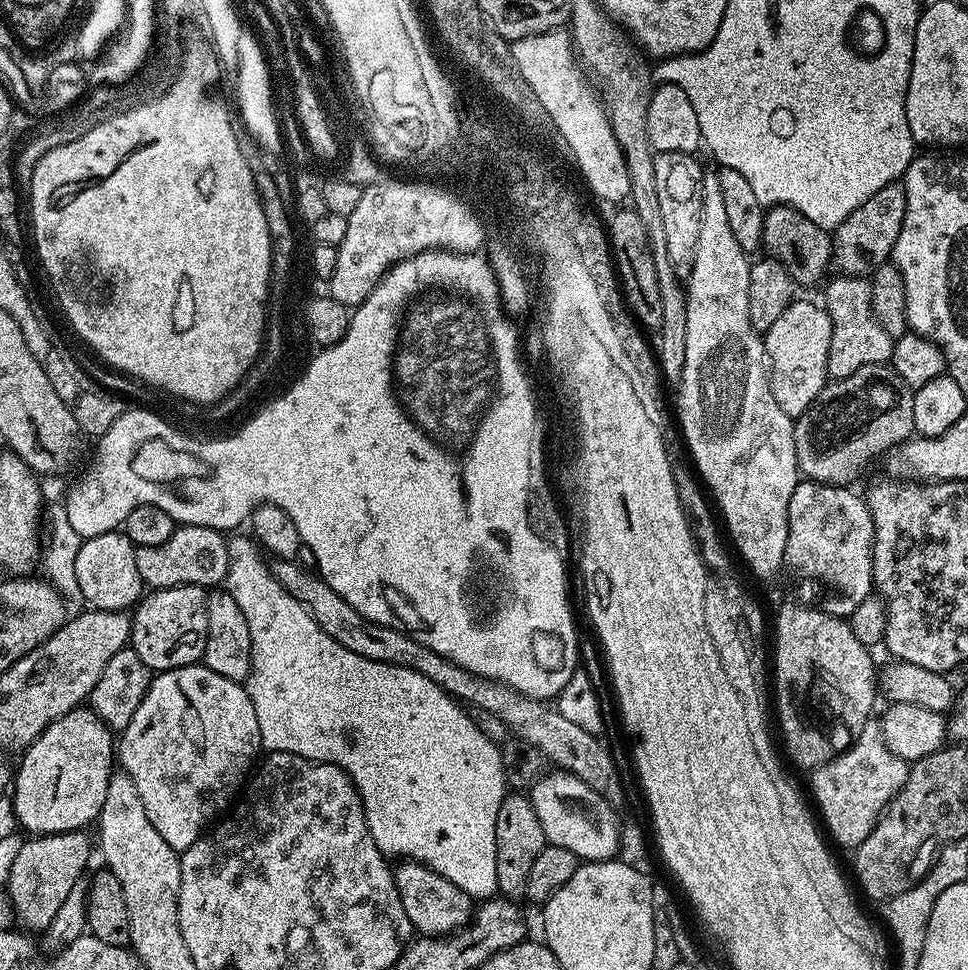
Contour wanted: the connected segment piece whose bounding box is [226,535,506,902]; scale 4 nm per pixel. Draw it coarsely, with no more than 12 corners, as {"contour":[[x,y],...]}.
{"contour":[[228,540],[265,753],[336,764],[385,858],[497,895],[501,745]]}

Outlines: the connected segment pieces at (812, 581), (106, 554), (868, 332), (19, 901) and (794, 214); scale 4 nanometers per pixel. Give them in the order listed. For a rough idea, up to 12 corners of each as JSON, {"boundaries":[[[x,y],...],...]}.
{"boundaries":[[[801,479],[784,568],[831,616],[873,595],[874,522],[848,486]],[[120,530],[81,543],[74,571],[89,609],[128,612],[146,585]],[[836,274],[829,377],[888,364],[894,338],[874,314],[871,283]],[[87,831],[21,843],[6,881],[23,927],[46,930],[94,852]],[[765,211],[763,251],[797,285],[823,281],[833,237],[806,214]]]}

